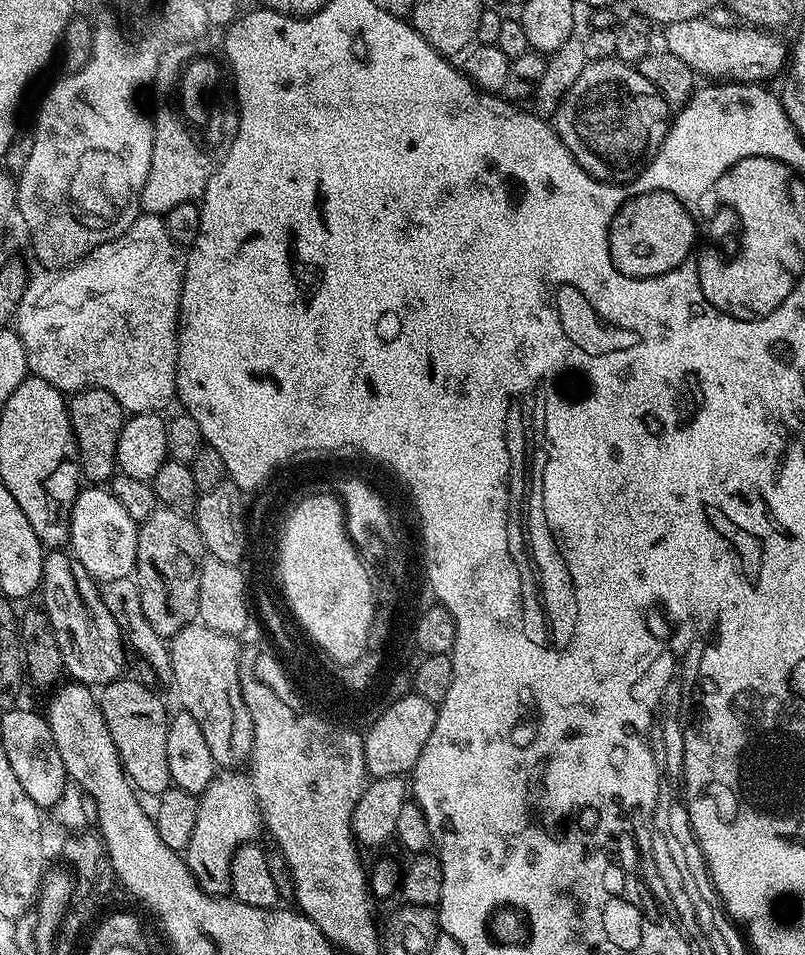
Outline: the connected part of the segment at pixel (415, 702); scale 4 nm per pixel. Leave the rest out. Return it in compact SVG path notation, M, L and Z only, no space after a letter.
M415 694L398 697L395 707L375 717L369 726L367 735L367 767L369 777L404 776L411 773L412 767L426 746L426 738L436 725L437 705L426 702L426 698Z

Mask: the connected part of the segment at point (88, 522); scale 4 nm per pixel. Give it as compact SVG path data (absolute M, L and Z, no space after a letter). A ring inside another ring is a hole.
M84 486L76 495L70 514L70 553L101 585L114 582L114 578L126 578L136 571L138 554L138 525L118 498L104 486Z

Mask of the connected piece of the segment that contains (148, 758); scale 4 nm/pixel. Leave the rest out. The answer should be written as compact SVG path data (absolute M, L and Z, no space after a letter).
M118 679L102 688L98 696L100 709L106 718L110 738L114 738L124 773L132 781L133 788L141 793L149 792L152 798L156 798L172 784L170 770L166 766L170 712L164 709L163 702L146 685L128 679Z

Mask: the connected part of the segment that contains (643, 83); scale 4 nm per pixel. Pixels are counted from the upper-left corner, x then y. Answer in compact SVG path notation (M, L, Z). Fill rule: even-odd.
M609 58L606 60L588 60L582 74L579 74L578 80L571 86L569 92L561 98L560 104L554 115L554 127L556 133L560 135L560 141L566 146L566 150L570 150L570 154L578 162L578 166L582 166L582 170L586 170L586 174L590 174L596 180L605 180L607 184L627 184L628 181L634 179L638 175L641 168L655 156L658 149L661 148L662 142L668 133L670 123L670 112L668 116L670 104L663 95L656 89L646 78L642 78L639 67L631 64L625 64L617 58Z

